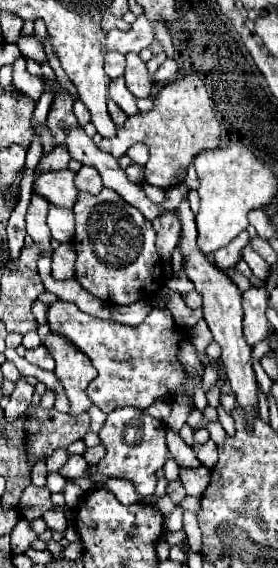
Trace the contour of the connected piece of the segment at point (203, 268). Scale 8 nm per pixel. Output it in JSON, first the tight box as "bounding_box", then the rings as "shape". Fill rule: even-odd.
{"bounding_box":[178,202,258,412],"shape":[[[182,202],[178,208],[180,220],[182,220],[182,256],[184,256],[184,270],[188,274],[188,278],[194,282],[196,292],[204,298],[204,320],[214,336],[214,340],[220,344],[222,348],[222,364],[228,376],[228,382],[236,394],[238,404],[246,410],[246,412],[254,412],[254,408],[258,406],[258,384],[256,384],[256,376],[250,364],[250,354],[252,348],[246,344],[244,340],[244,332],[242,332],[242,294],[236,288],[236,284],[220,270],[216,268],[206,256],[202,256],[202,252],[196,246],[196,222],[194,222],[194,214],[190,210],[188,202]]]}

